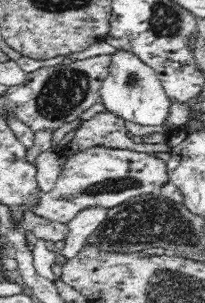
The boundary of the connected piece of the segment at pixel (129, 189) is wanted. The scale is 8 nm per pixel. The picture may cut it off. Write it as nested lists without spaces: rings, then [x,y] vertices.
[[[89,147],[81,153],[67,158],[64,152],[62,171],[54,188],[41,194],[39,201],[32,207],[33,213],[59,223],[67,223],[79,210],[88,207],[110,207],[123,203],[130,197],[159,193],[162,185],[169,182],[167,162],[153,156],[144,148],[140,151],[130,149],[111,149],[110,147]]]

